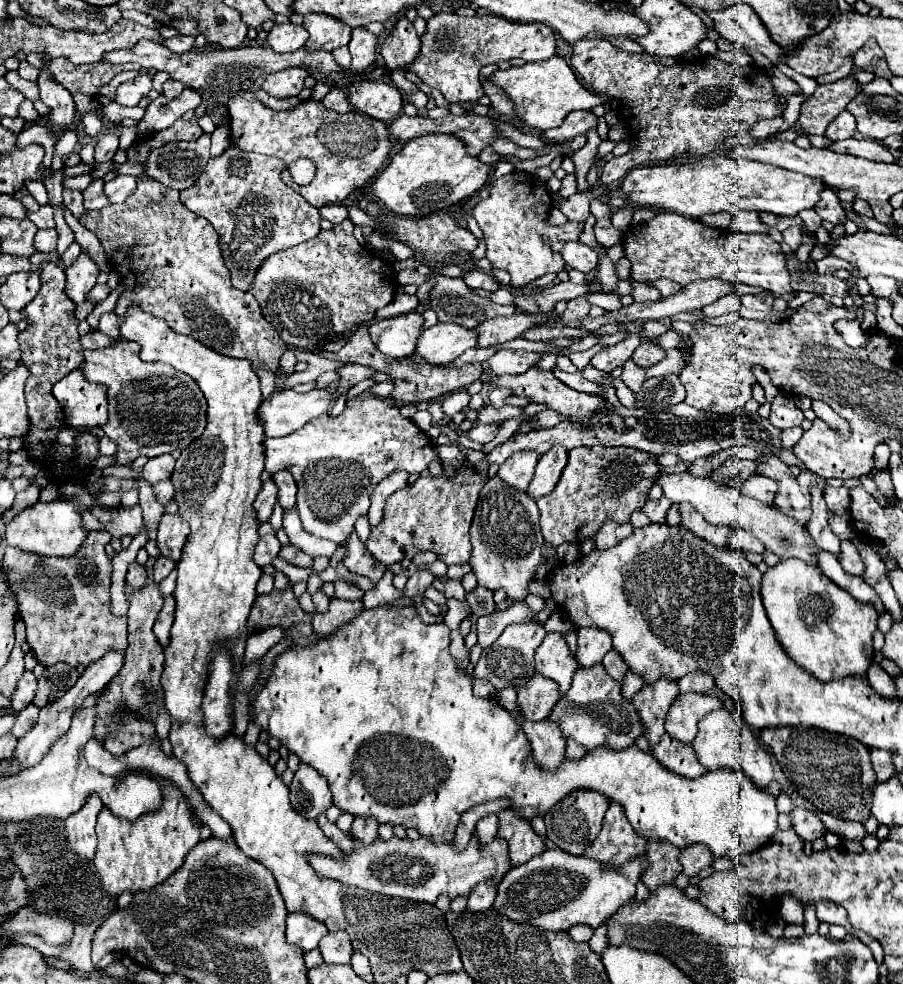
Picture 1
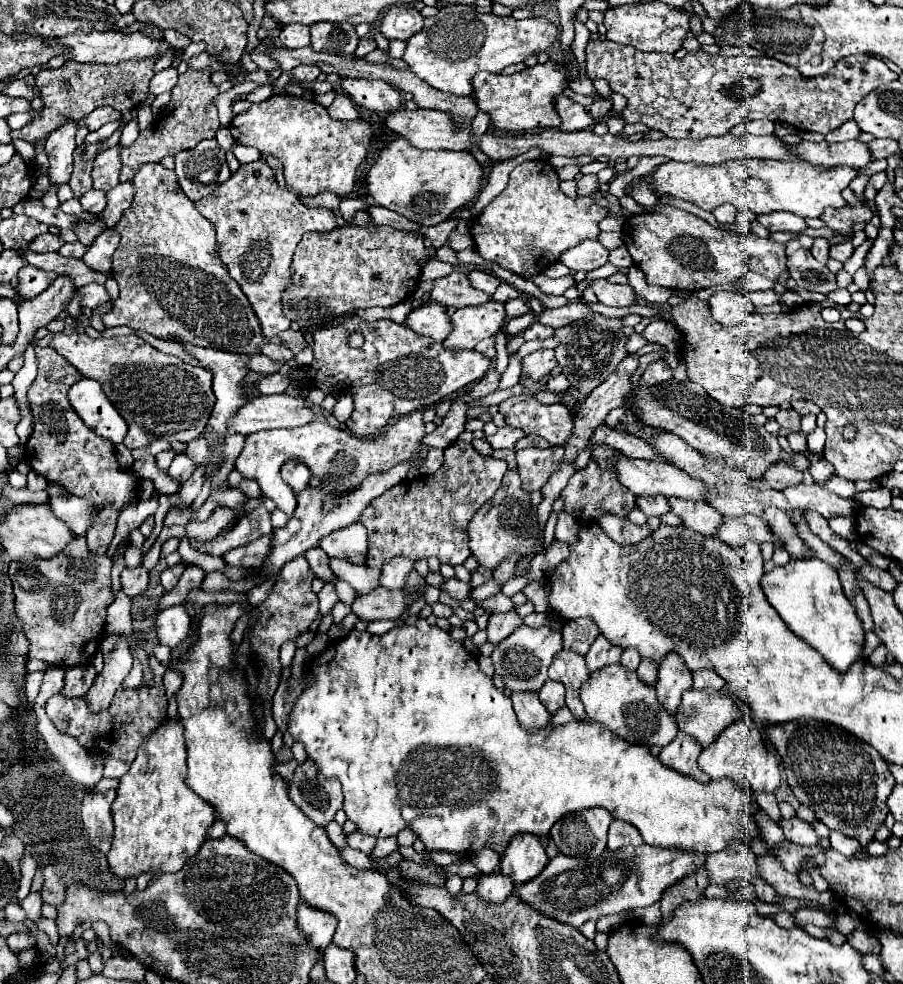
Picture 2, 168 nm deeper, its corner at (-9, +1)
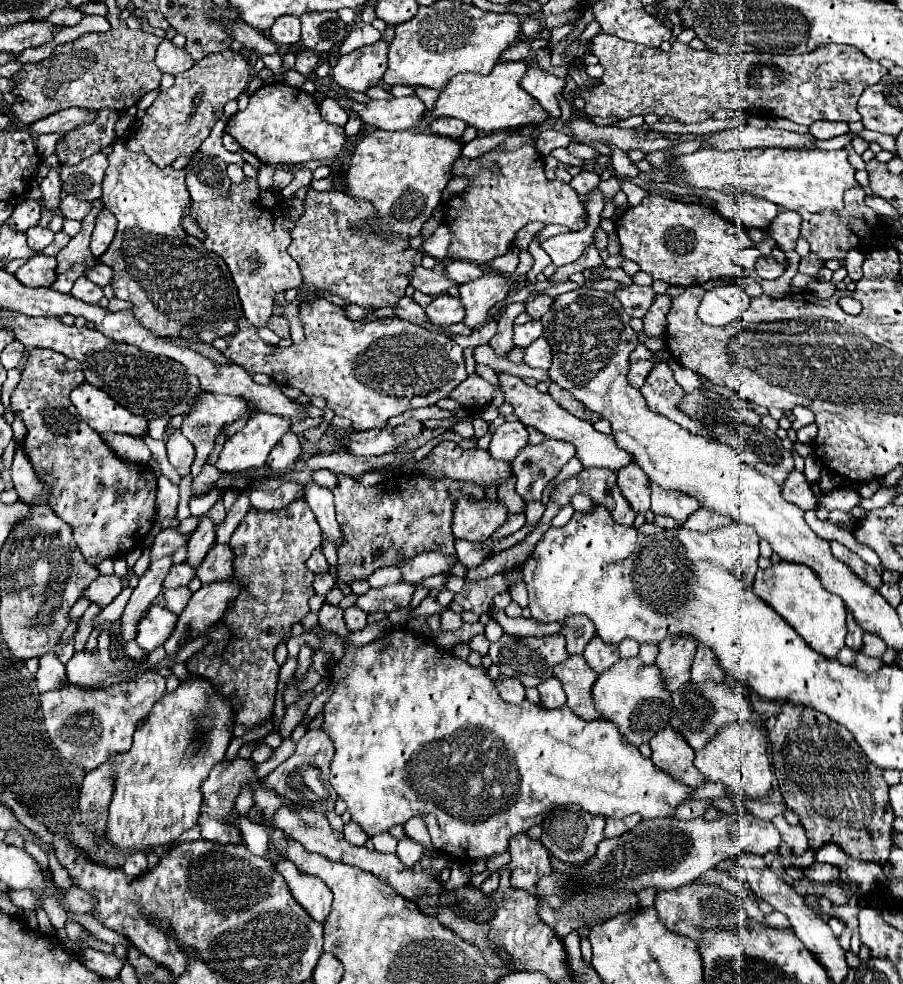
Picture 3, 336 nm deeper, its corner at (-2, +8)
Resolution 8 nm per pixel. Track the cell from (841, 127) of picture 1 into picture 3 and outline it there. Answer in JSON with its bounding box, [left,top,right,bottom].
[810,122,848,138]

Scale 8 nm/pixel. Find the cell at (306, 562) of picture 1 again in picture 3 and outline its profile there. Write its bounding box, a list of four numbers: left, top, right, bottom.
[306,548,328,574]

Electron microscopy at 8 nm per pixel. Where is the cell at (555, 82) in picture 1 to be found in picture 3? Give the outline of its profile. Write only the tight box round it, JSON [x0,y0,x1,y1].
[418,62,548,132]

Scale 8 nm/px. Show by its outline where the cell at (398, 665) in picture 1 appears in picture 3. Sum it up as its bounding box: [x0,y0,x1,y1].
[322,630,692,860]

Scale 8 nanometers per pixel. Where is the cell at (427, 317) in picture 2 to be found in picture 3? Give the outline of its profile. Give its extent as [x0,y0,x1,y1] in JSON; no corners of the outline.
[426,294,466,324]

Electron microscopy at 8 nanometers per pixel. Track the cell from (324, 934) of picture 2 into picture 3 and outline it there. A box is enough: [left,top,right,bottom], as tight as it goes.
[276,862,332,922]

